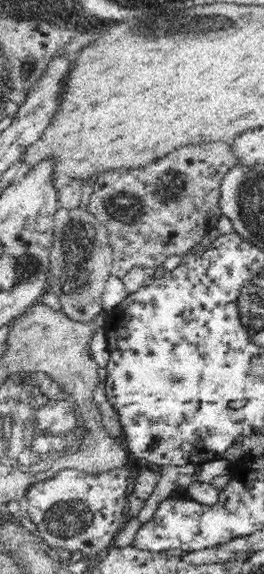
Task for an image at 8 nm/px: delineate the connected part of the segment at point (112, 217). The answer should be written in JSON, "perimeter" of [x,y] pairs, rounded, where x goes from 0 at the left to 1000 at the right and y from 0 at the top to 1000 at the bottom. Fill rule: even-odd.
{"perimeter":[[[867,246],[765,247],[670,260],[561,287],[527,293],[420,293],[398,296],[348,314],[352,336],[330,350],[326,362],[413,404],[424,434],[424,479],[466,484],[504,469],[610,469],[648,444],[701,446],[731,439],[761,413],[795,399],[792,385],[822,389],[852,373],[837,362],[837,322],[867,301],[898,291]]]}

